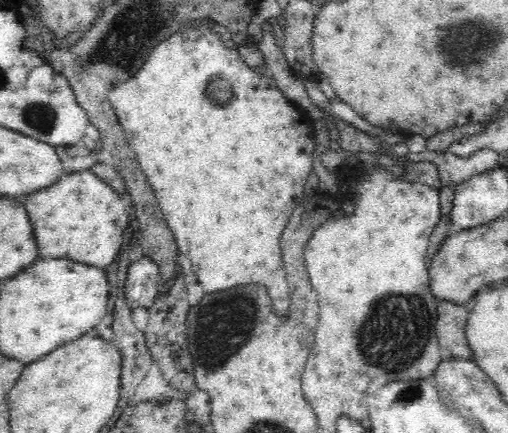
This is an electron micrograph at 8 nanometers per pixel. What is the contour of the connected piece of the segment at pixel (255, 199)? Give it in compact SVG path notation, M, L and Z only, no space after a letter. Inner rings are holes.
M200 26L196 30L178 30L172 38L167 38L160 43L160 46L150 54L146 66L140 70L138 78L126 80L122 84L114 84L108 93L108 100L117 114L120 125L125 132L128 146L137 155L142 172L145 174L154 194L158 200L163 216L168 227L176 240L177 249L180 255L186 255L191 260L192 270L195 272L198 282L204 289L205 294L226 290L232 286L242 284L264 284L268 288L268 295L272 298L274 310L280 315L286 314L291 305L291 289L288 288L288 280L282 262L280 252L280 238L282 230L286 228L288 220L292 218L298 206L304 198L304 184L310 172L313 171L314 162L314 121L304 110L297 107L278 87L276 81L269 77L260 77L252 71L244 59L238 54L236 47L227 48L220 37L206 26ZM298 176L298 186L294 186L292 178Z

